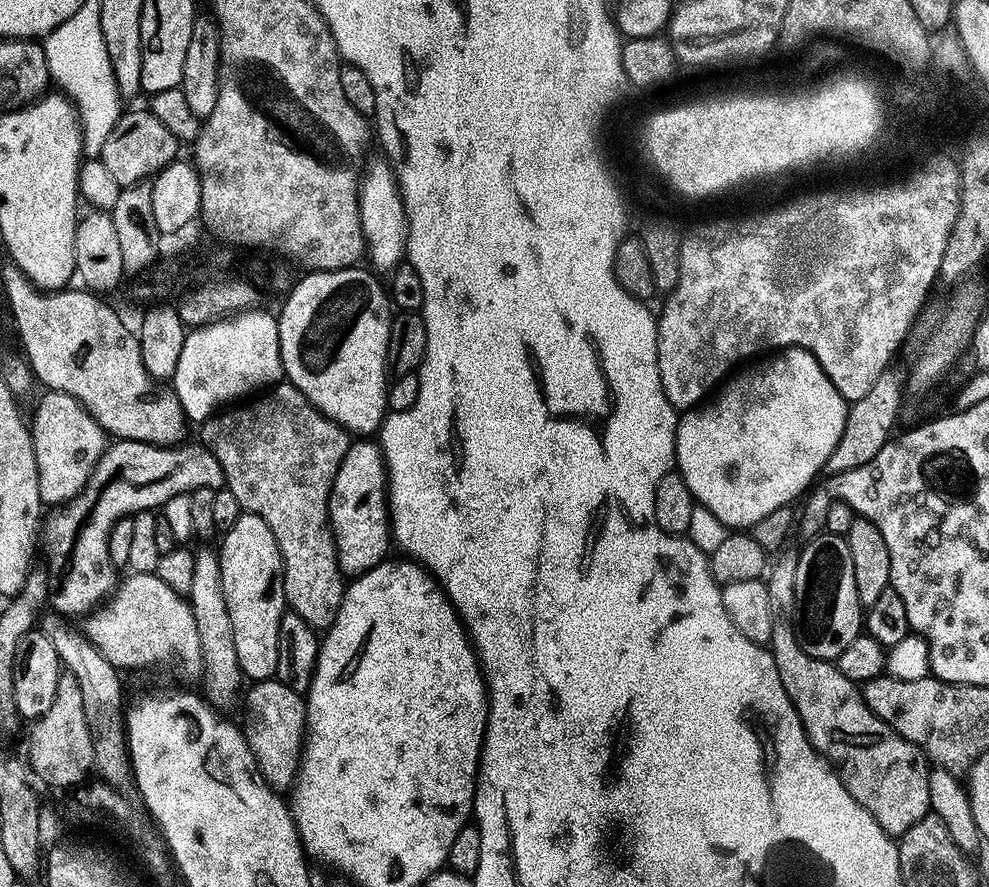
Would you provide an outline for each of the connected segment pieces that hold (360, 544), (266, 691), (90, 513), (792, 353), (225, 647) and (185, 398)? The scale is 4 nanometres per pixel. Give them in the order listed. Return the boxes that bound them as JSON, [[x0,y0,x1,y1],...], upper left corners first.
[[328,438,393,577],[242,680,308,790],[42,440,225,614],[675,348,849,530],[188,548,242,710],[170,310,284,422]]

